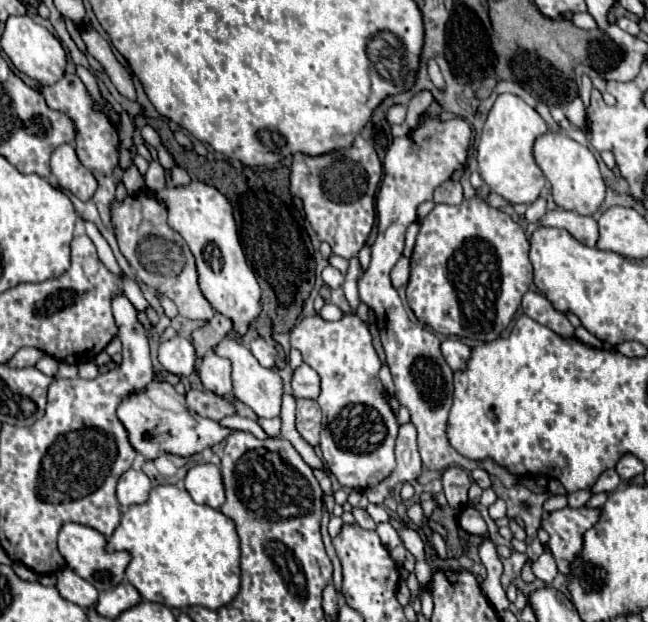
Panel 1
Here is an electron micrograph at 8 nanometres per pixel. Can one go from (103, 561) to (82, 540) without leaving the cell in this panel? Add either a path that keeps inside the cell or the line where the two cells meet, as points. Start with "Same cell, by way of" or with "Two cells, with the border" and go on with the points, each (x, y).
Same cell, by way of (94, 548)

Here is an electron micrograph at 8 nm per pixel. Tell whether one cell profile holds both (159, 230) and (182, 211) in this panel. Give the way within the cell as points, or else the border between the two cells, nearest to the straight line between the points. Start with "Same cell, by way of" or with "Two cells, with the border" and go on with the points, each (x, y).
Two cells, with the border (156, 194), (166, 205), (168, 211), (167, 221), (170, 228), (173, 228), (182, 235), (186, 244), (188, 244), (188, 248), (194, 254), (198, 270)

